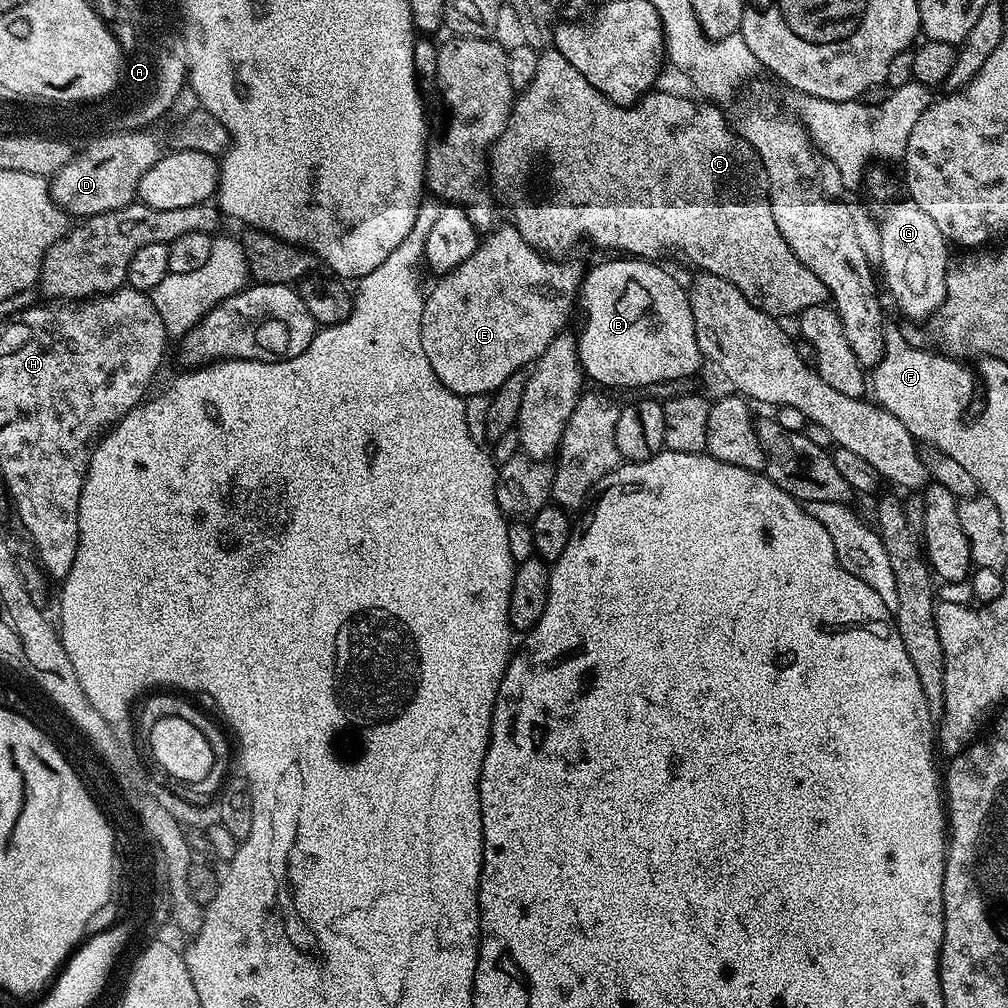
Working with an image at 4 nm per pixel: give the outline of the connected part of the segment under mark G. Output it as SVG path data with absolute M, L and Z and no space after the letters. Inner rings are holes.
M901 198L884 216L880 224L880 268L884 271L884 280L888 283L888 292L894 303L900 307L904 316L912 320L924 320L935 314L942 305L944 297L948 295L948 256L949 241L945 240L942 230L913 200Z

